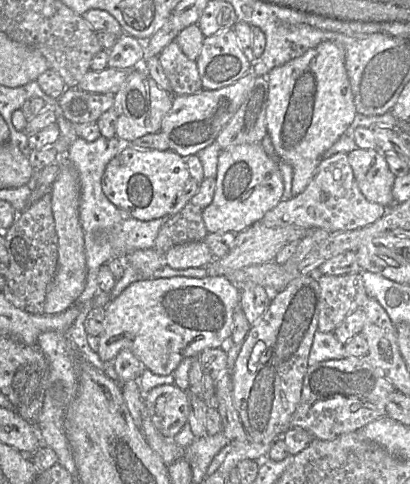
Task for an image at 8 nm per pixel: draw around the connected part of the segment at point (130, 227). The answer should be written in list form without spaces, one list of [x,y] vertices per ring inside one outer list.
[[[100,136],[93,142],[88,142],[77,137],[69,147],[66,159],[71,163],[79,174],[80,181],[80,203],[79,219],[84,233],[84,245],[87,266],[86,286],[78,297],[76,304],[80,307],[80,313],[68,331],[68,337],[80,352],[80,356],[87,360],[98,370],[103,371],[105,363],[99,358],[97,352],[91,350],[87,342],[87,333],[84,327],[85,319],[91,308],[92,299],[99,292],[97,277],[103,265],[108,265],[112,260],[137,250],[153,248],[156,237],[162,225],[171,217],[164,216],[150,221],[137,220],[124,210],[117,208],[104,194],[102,190],[102,177],[107,164],[122,150],[124,141],[117,136],[105,138]]]

